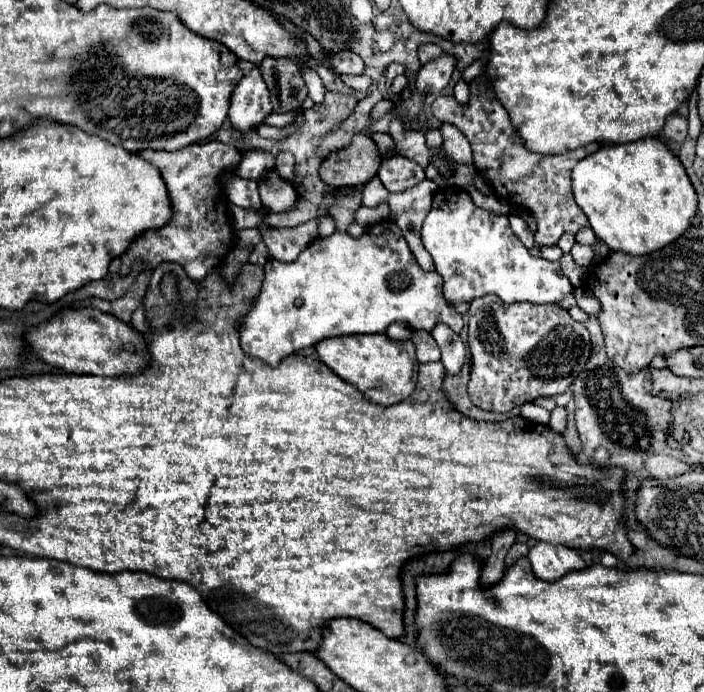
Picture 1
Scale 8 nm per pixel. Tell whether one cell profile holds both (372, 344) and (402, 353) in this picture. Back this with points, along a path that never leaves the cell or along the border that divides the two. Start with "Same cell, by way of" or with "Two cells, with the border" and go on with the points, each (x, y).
Same cell, by way of (381, 360), (402, 359)

